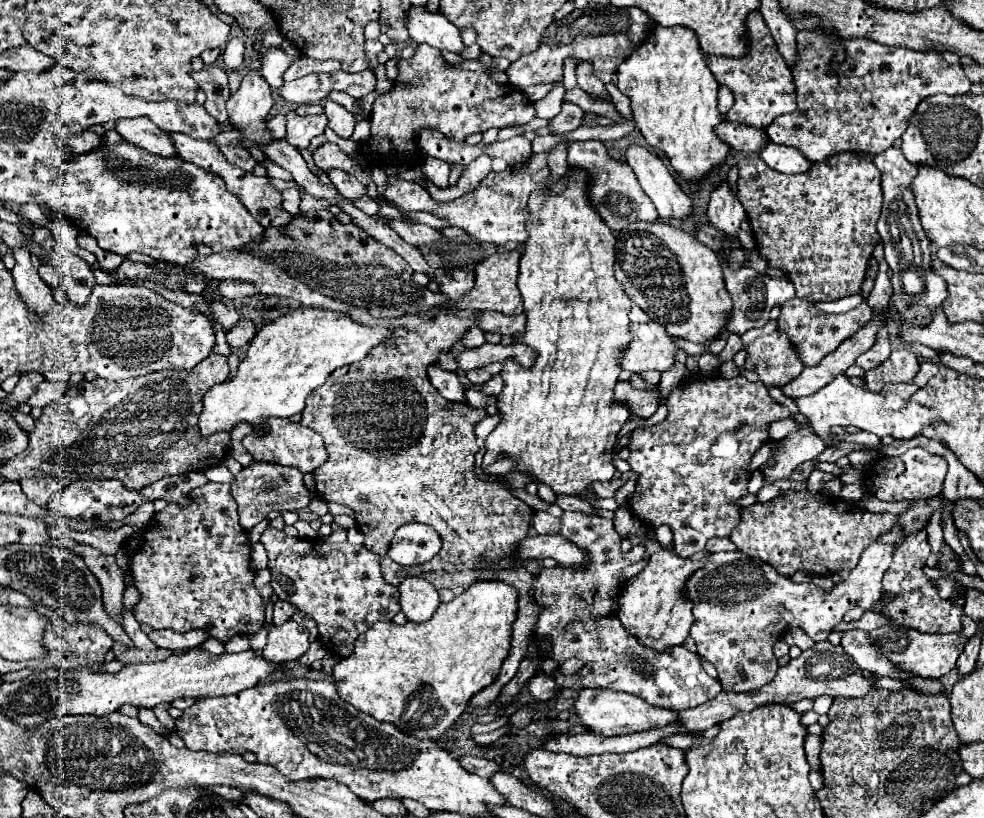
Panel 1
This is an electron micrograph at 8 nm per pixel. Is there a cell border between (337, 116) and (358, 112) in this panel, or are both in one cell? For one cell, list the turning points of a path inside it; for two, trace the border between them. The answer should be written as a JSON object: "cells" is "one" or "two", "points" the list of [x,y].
{"cells":"two","points":[[328,99],[332,102],[336,102],[337,104],[339,104],[339,106],[343,106],[345,110],[351,112],[351,114],[353,114],[357,121]]}

